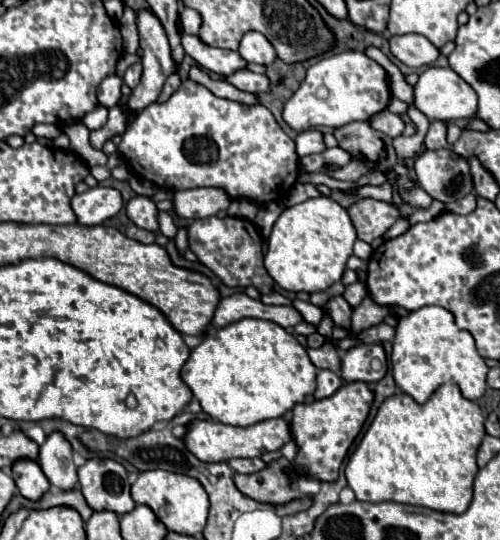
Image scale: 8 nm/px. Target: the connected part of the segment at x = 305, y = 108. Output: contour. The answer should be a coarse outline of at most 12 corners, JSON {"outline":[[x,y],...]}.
{"outline":[[347,51],[307,69],[283,107],[297,133],[369,121],[387,71]]}

